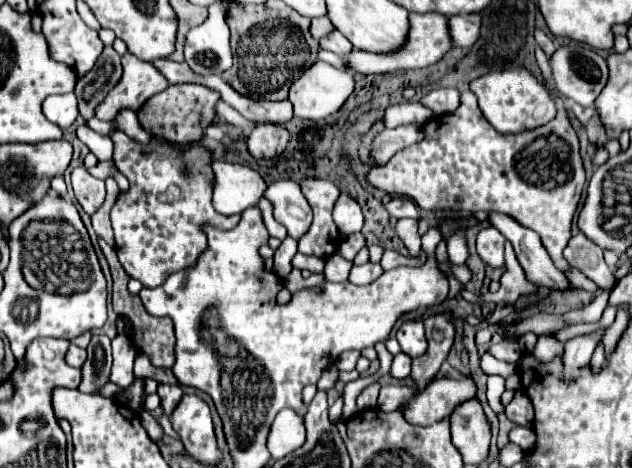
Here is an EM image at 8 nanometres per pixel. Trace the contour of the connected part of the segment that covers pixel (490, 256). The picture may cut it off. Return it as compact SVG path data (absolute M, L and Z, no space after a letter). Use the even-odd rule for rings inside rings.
M495 227L481 229L477 237L477 253L489 267L503 267L503 243L505 237Z

